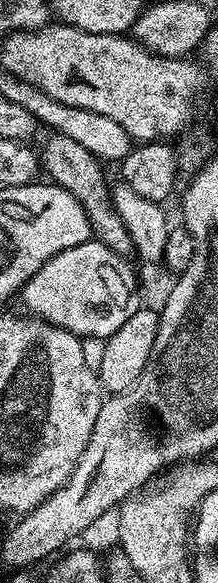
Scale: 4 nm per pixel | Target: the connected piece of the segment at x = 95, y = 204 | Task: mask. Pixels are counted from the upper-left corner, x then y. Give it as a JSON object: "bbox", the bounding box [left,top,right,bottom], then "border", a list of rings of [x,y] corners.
{"bbox":[41,133,132,255],"border":[[[51,133],[48,141],[41,148],[41,165],[48,173],[54,184],[60,185],[81,207],[85,207],[85,215],[91,224],[91,232],[105,247],[109,247],[114,253],[127,255],[132,252],[129,231],[125,229],[125,223],[117,215],[117,211],[111,202],[112,186],[107,185],[107,177],[103,174],[104,166],[99,158],[93,156],[81,143],[67,138],[60,133]]]}

